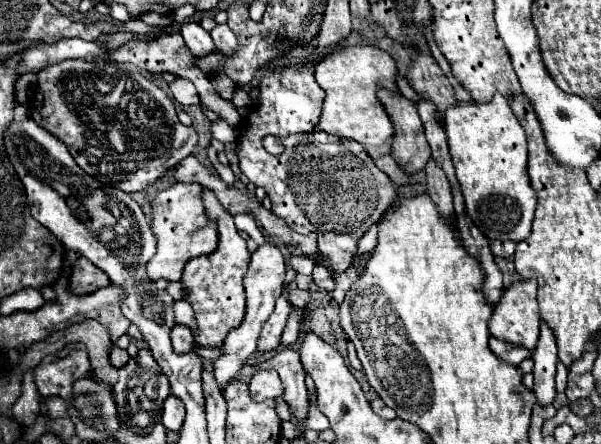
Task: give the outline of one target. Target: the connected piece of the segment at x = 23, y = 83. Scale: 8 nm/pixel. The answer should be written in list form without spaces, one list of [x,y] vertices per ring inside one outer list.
[[[28,73],[28,75],[20,75],[18,81],[16,81],[16,97],[18,97],[18,103],[26,103],[28,99],[28,89],[30,85],[36,81],[36,75],[34,73]]]

